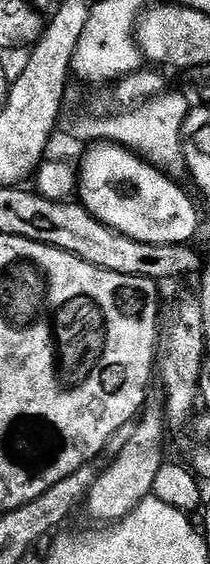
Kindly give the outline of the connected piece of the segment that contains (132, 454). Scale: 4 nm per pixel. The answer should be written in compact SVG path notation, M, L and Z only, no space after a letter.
M151 403L149 410L150 418L144 419L145 417L143 417L129 431L129 434L131 433L130 443L127 444L126 451L106 471L103 472L102 470L97 475L97 479L88 493L90 514L98 522L117 524L122 519L127 518L145 498L151 497L154 481L164 463L164 458L161 458L160 454L162 452L164 434L167 434L168 427L165 407L161 403L154 405Z

